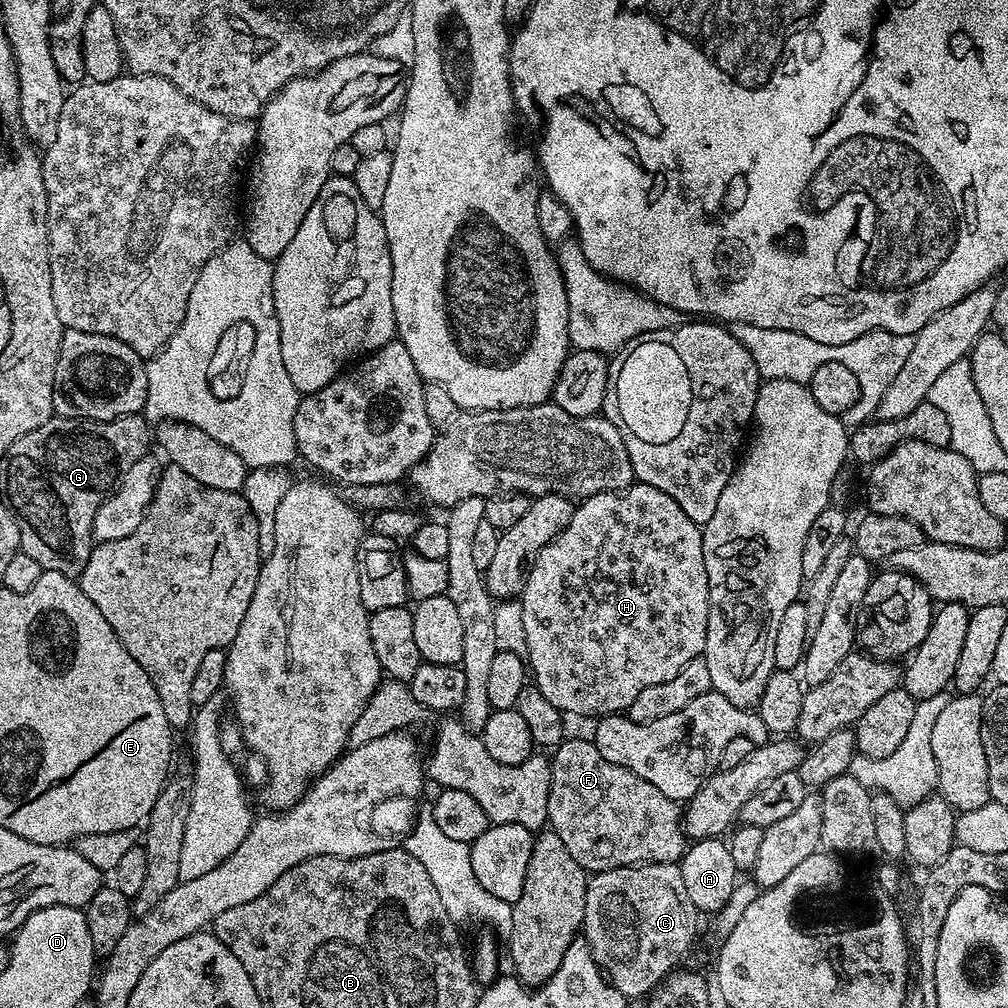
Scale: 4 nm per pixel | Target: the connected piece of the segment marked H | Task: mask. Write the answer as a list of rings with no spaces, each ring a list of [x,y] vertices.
[[[633,482],[629,488],[621,488],[618,492],[599,492],[579,501],[572,509],[570,526],[551,540],[536,555],[528,570],[528,579],[524,581],[524,591],[518,599],[522,606],[523,629],[526,636],[526,664],[530,669],[534,686],[562,714],[573,712],[576,716],[592,716],[599,718],[623,713],[635,705],[636,700],[650,686],[658,686],[670,682],[686,666],[686,662],[694,662],[694,658],[704,655],[706,646],[706,630],[708,629],[708,579],[706,578],[706,562],[702,554],[701,525],[686,518],[682,506],[670,498],[662,490],[649,484]]]

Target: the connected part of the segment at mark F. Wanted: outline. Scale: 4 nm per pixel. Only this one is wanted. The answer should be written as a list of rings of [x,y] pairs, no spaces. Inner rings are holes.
[[[565,738],[550,756],[550,831],[562,838],[566,850],[589,874],[633,868],[636,864],[674,864],[684,857],[685,845],[672,844],[668,815],[673,797],[662,794],[638,774],[602,758],[595,743]]]

